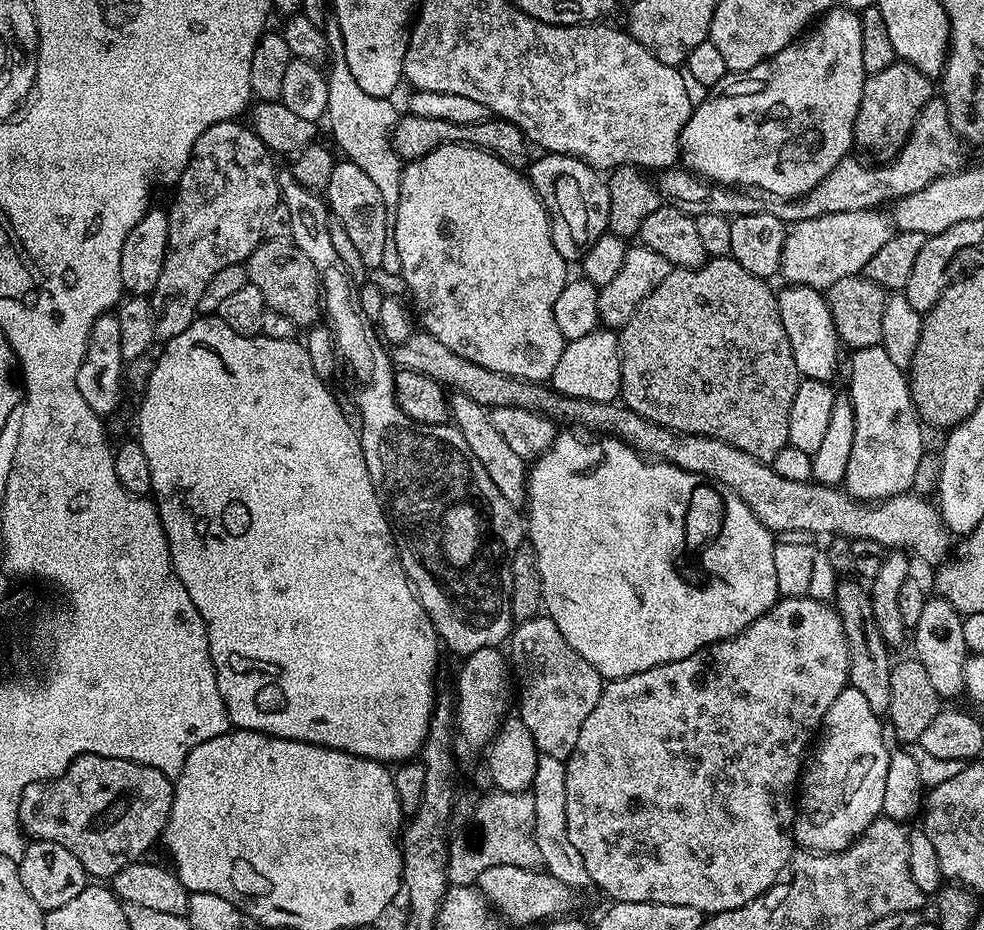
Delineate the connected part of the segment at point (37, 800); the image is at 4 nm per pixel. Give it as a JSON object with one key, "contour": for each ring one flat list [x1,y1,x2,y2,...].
{"contour":[[98,754,79,756,62,775,51,782,31,784,20,799,20,827,25,837,32,840,58,842,66,846,78,862,88,871,89,877,113,878,127,864,139,861,152,843,159,841,168,825,172,809,173,781,149,764,135,764,133,760,110,758]]}

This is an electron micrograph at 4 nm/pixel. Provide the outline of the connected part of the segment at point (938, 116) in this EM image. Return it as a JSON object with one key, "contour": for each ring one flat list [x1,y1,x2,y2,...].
{"contour":[[933,98,924,103,924,108,908,135,908,140,887,166,863,168,858,161,852,160,853,158,845,158,805,196,773,199,767,194,757,194,752,190,711,183,683,166,673,166,660,172,658,191,661,201,681,208,683,212,689,214,717,212,731,218,755,212,772,212,779,220,785,222,809,220,826,214,842,214,850,210,877,209,886,200,892,202,899,197,914,194,914,190,922,190,930,186,934,178,942,178,951,172,961,171,966,164,963,147,965,148,965,145,950,126,950,118,943,99]]}

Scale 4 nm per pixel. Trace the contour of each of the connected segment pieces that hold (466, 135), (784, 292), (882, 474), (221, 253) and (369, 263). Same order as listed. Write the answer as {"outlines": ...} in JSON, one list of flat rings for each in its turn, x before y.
{"outlines":[[[404,114,397,119,391,140,397,154,404,162,422,158,426,154,430,154,430,150,438,150,438,146,468,144,472,148,481,148,483,152,497,156,499,160,506,162,506,166,511,168,524,170,530,163,528,137,516,124,499,118,489,118,473,124,459,124,458,122,442,122,442,118,418,118,411,114]],[[788,284,779,289,776,297,782,314,782,330,790,338,790,350,794,350,794,366,806,380,835,381,836,363,840,360,840,335,836,332,834,318,830,314,828,297,821,289,805,284]],[[879,344,869,348,857,348,852,355,852,373,848,376,846,395,854,410,854,446,850,449,850,466,846,466,843,487,853,500,875,502,891,496,907,493,916,480,920,459,924,456,924,432,922,421,916,415,912,390,905,369,894,366,890,354]],[[239,119,218,122,205,130,198,142,194,142,192,159,179,178,172,208,167,209,168,256,164,260,162,274,158,274,158,286,150,294,152,309,156,311,157,341,172,340,198,319,198,298,202,298,206,282,210,282,218,270,247,261,248,255,265,239,263,222,267,212,281,203,278,168,272,165,273,157,262,138,258,138,247,123,240,123,244,122]],[[344,158,336,163,333,172,330,173,326,203,334,220,341,224,342,229,346,230,347,237,354,242,359,257,369,270,376,270,376,267,383,262,384,255,387,252,389,255,390,252,390,223,378,186,374,186,373,180,361,167]]]}

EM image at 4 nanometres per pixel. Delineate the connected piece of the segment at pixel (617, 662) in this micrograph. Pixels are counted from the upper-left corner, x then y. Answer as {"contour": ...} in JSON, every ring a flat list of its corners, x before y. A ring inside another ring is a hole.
{"contour":[[564,431,557,435,556,441,529,467,526,540,536,555,542,582,543,611,552,619,554,626,562,630,562,638,566,638,566,642,570,642,570,646,574,646,574,650,578,650,578,654,582,654,582,658,586,658,586,662,590,662,601,677,617,680,642,670,650,670,654,666,662,666,666,662,690,658,690,654,702,650,707,644,717,644,744,632,759,616,775,606,779,588,774,574,773,533,762,526,762,522,758,522,750,506,746,506,746,502,742,502,734,490,708,476,699,476,673,464,653,462,615,436,604,434,596,438,600,440,583,440,572,433,575,431]]}

